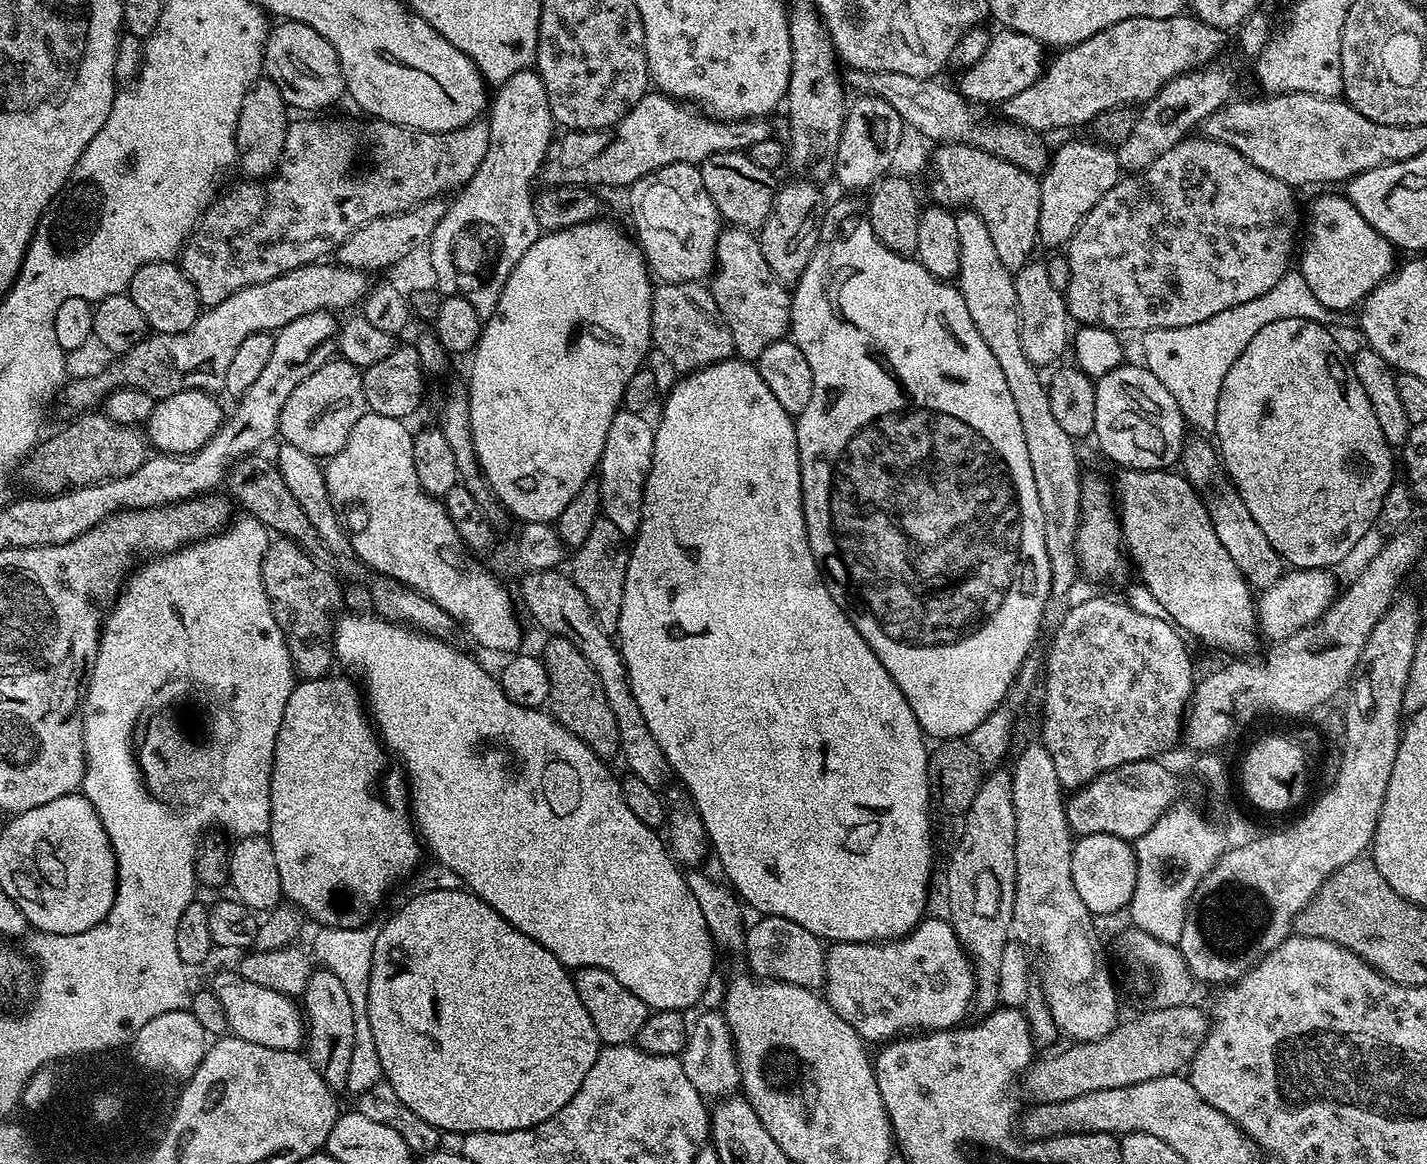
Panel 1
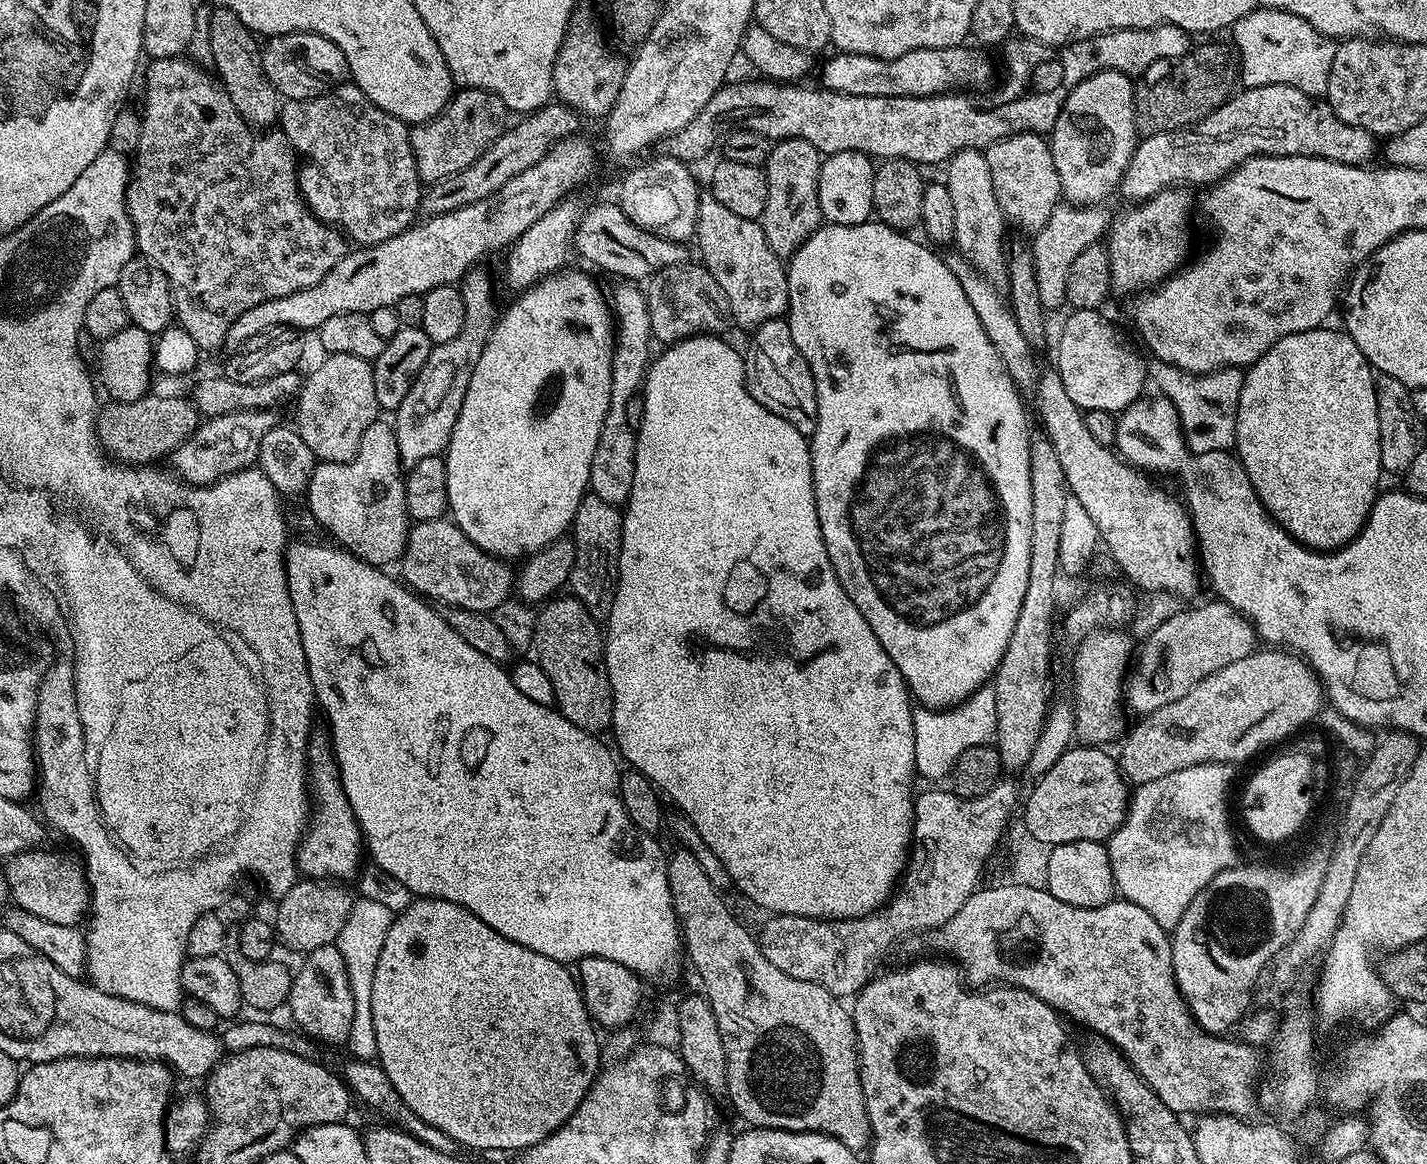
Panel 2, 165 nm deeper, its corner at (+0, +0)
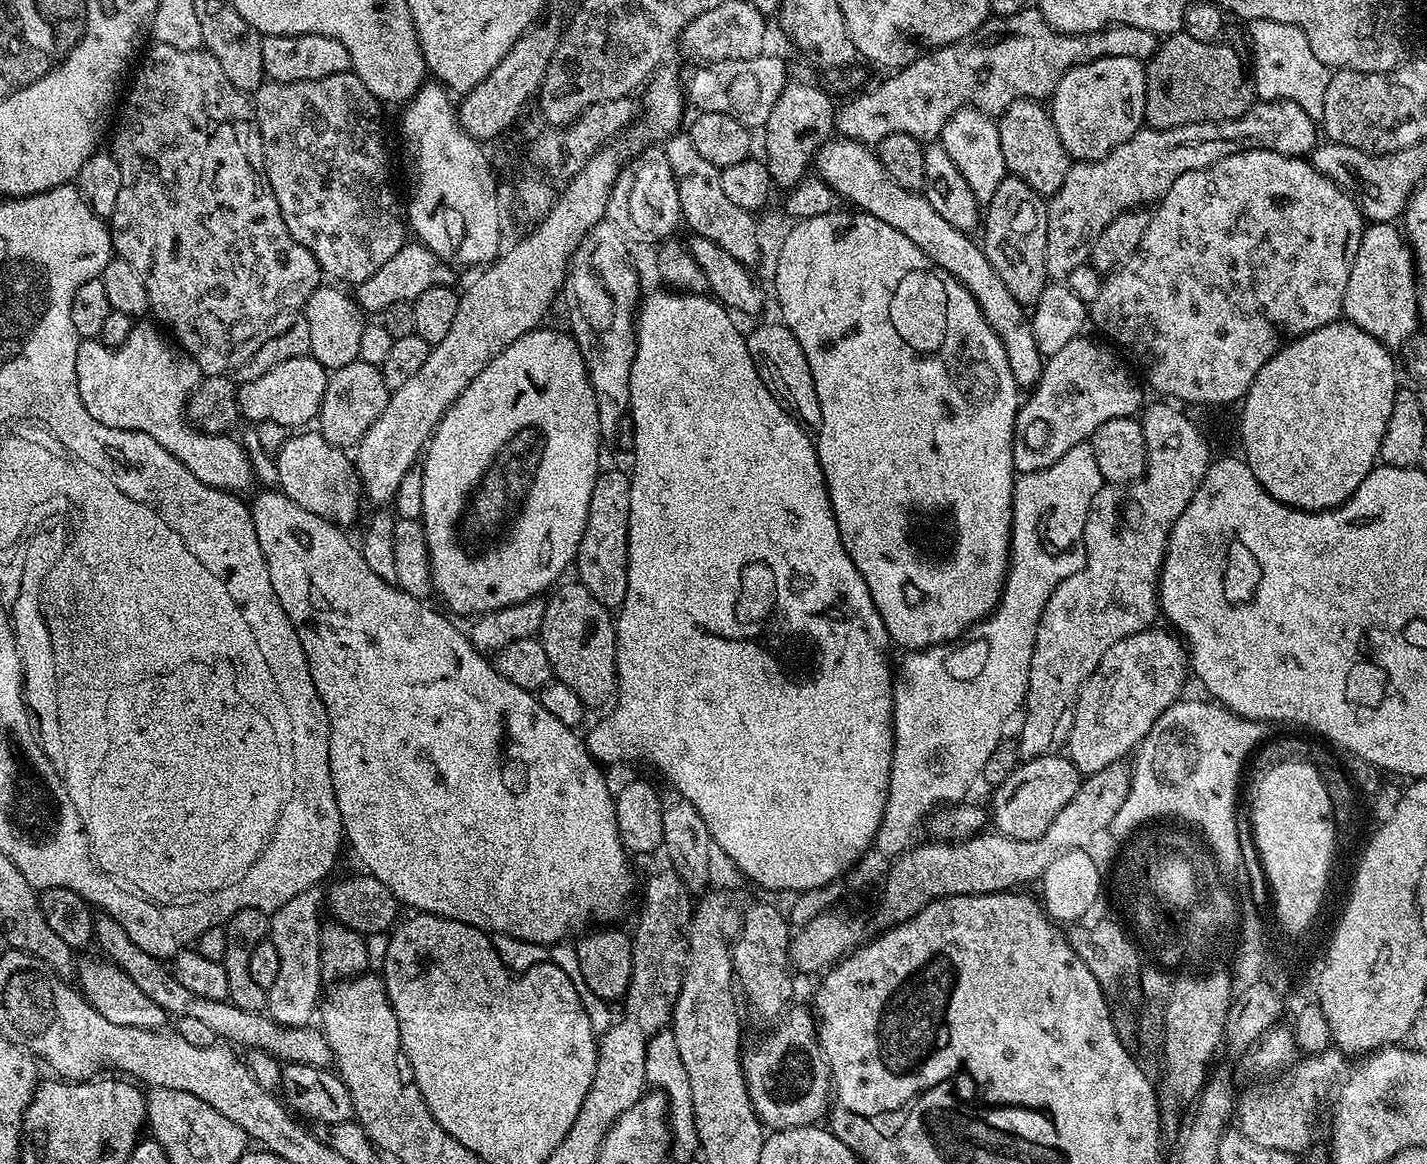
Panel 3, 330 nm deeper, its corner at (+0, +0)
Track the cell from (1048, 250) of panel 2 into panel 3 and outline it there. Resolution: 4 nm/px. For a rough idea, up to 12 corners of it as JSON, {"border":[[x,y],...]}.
{"border":[[1289,100],[1236,120],[1143,127],[1069,167],[1047,201],[1046,270],[1067,281],[1120,212],[1247,148],[1307,157]]}

